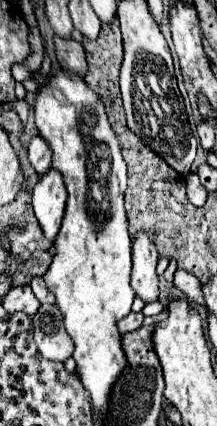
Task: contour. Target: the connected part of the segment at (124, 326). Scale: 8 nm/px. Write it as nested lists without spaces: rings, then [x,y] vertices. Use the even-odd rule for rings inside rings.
[[[128,313],[124,319],[118,321],[118,331],[122,335],[130,333],[130,331],[136,331],[138,327],[142,327],[142,319],[144,319],[142,313]]]

